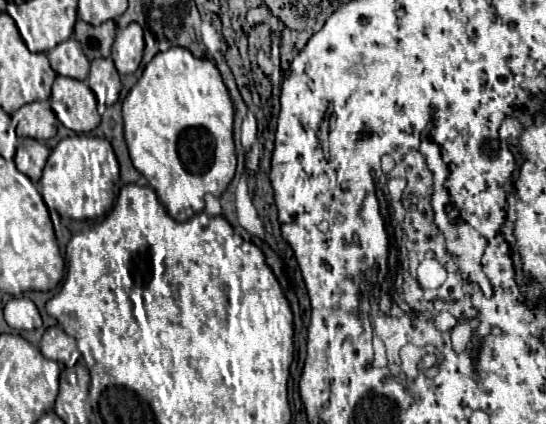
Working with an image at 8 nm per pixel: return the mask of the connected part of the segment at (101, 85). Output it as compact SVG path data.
M96 58L92 62L90 74L88 74L88 86L92 88L92 92L100 104L108 106L118 100L120 78L118 78L118 72L110 58Z

